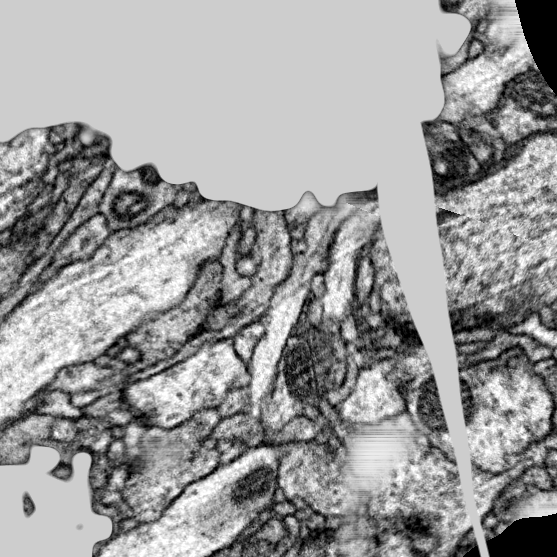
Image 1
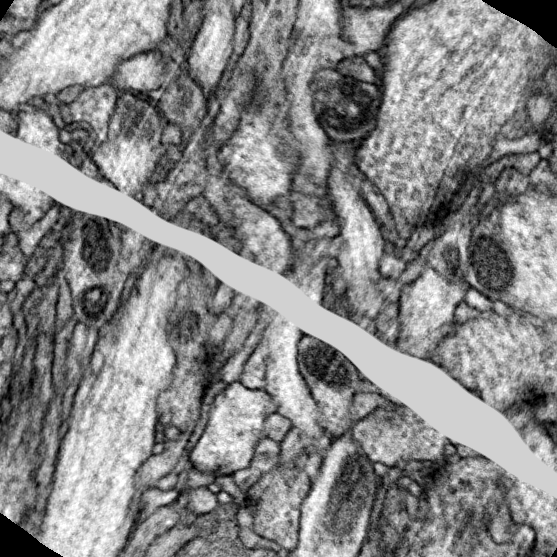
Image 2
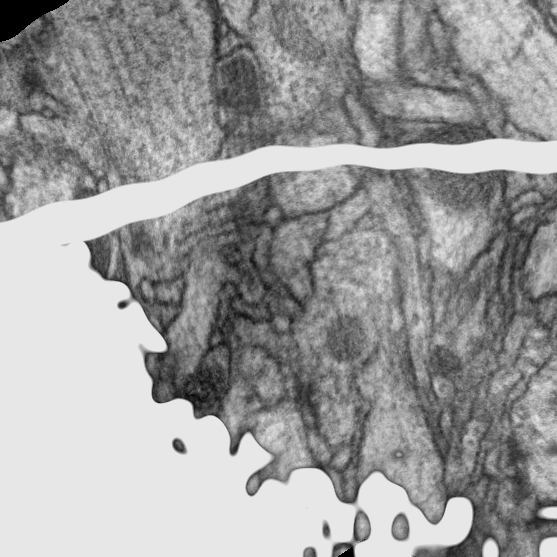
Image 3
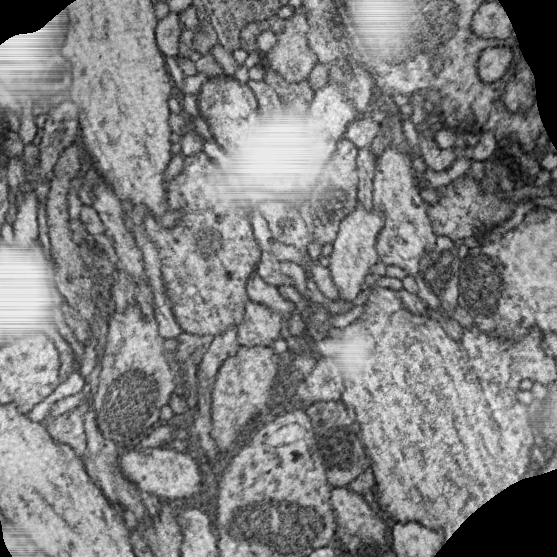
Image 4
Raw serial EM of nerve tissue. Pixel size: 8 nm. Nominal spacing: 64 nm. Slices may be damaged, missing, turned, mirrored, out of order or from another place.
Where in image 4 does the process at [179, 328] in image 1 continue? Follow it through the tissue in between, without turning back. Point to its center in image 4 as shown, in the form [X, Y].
[208, 258]

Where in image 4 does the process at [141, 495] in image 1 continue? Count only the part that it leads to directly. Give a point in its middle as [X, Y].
[293, 58]

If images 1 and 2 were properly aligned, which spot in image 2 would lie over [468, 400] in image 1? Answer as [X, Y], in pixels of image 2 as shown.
[499, 251]

